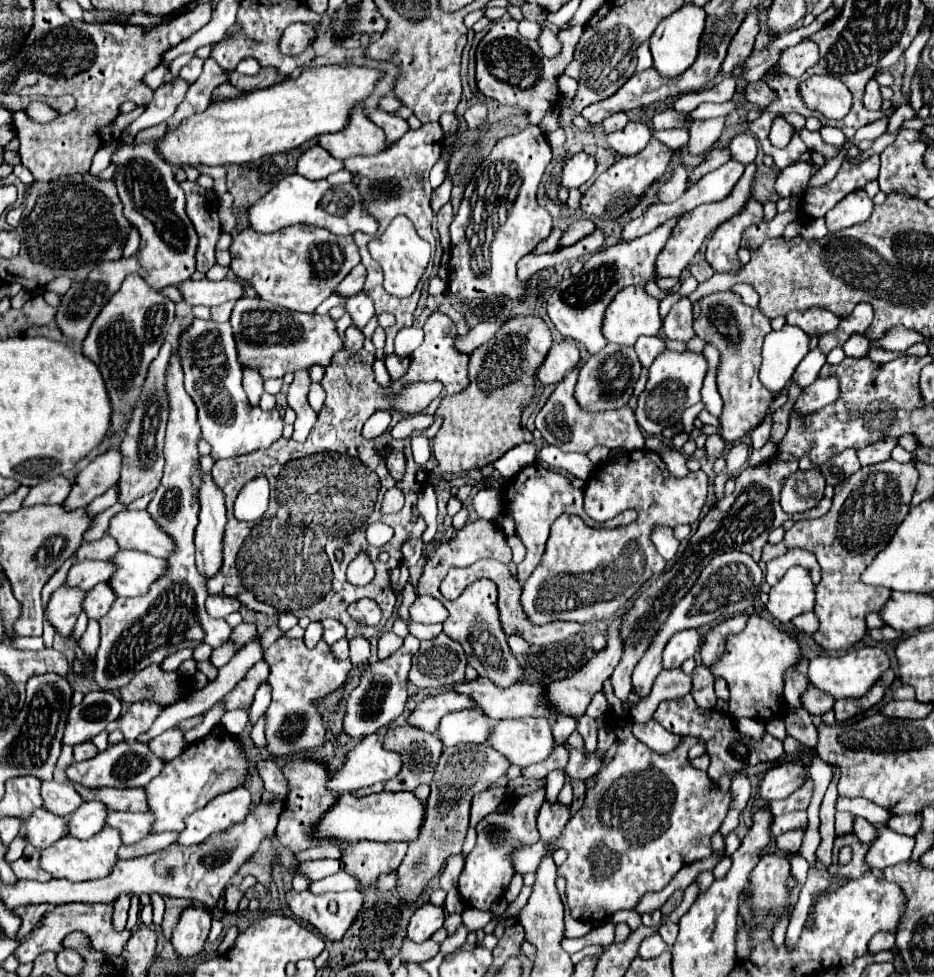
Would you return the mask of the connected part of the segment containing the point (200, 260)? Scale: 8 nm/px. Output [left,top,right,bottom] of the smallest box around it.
[181,182,221,272]

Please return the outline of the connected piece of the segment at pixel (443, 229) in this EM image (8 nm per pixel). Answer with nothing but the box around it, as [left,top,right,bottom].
[437,204,453,253]

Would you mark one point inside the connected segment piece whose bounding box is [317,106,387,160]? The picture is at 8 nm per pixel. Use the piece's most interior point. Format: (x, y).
(360, 136)

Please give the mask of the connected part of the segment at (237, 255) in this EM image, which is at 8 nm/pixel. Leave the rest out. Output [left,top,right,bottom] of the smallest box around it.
[229,224,360,314]

